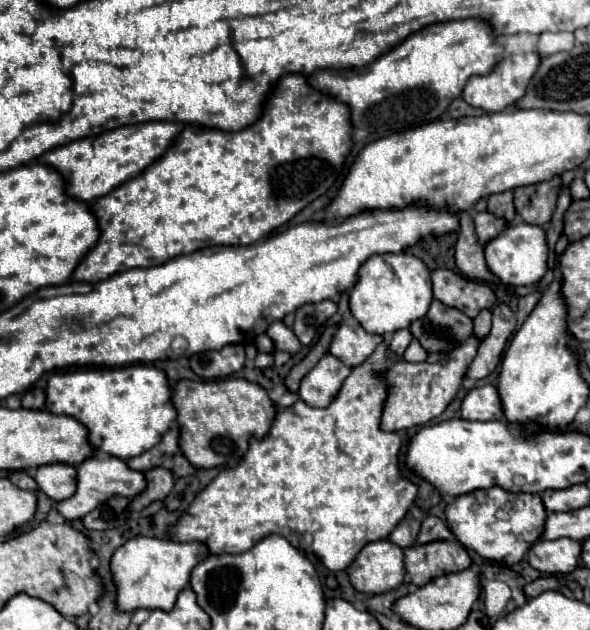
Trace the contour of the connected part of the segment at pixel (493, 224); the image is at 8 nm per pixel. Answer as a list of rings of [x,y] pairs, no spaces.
[[[489,211],[475,213],[473,223],[475,223],[475,233],[481,245],[487,245],[503,231],[503,219],[495,219]]]

